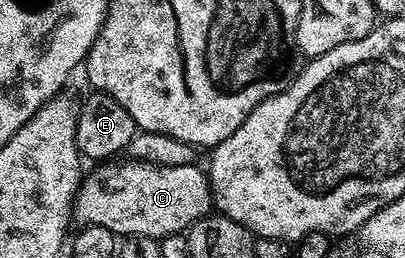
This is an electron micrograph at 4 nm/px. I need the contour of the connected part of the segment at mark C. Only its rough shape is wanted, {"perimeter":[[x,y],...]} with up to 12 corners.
{"perimeter":[[105,161],[73,219],[160,241],[214,210],[208,174]]}

